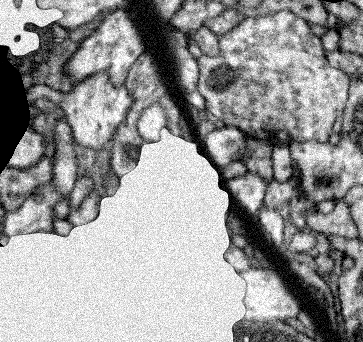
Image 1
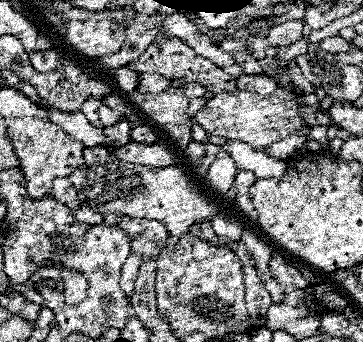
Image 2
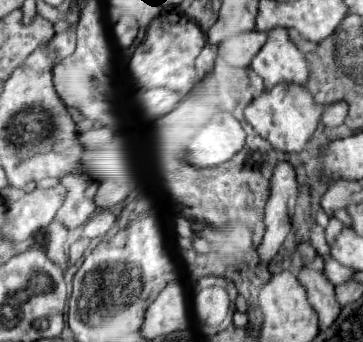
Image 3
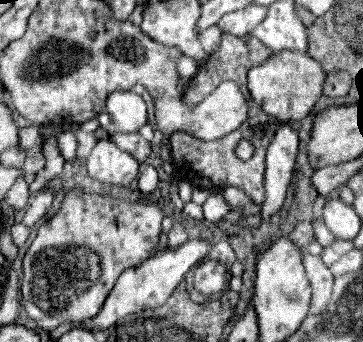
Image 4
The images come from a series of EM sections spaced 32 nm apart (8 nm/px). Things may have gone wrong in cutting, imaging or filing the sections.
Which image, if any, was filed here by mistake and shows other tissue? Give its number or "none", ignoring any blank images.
2

